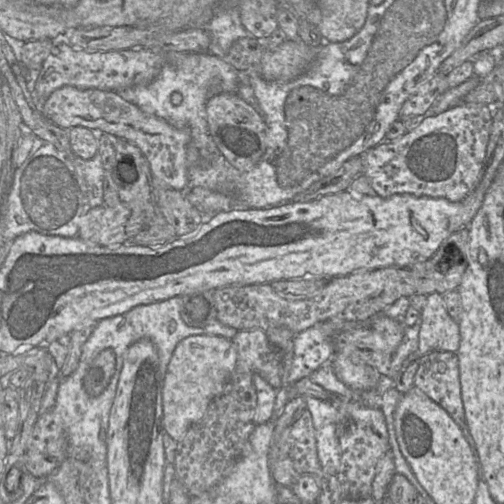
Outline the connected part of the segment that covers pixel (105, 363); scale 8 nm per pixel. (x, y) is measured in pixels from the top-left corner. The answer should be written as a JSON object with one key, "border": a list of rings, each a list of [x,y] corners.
{"border":[[[110,348],[102,350],[92,360],[83,380],[88,395],[96,397],[105,390],[114,373],[115,361],[115,354]]]}

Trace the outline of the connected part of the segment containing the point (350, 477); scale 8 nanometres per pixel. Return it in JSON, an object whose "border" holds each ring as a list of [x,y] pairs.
{"border":[[[304,377],[291,385],[285,385],[288,397],[312,396],[319,400],[330,401],[338,409],[336,435],[341,448],[341,462],[336,474],[341,499],[362,500],[372,497],[372,482],[378,460],[390,451],[385,417],[378,407],[368,407],[351,399],[339,398],[321,386]]]}

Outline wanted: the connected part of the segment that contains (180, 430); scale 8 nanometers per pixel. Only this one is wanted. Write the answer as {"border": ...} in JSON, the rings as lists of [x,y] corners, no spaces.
{"border":[[[189,336],[175,347],[163,378],[162,425],[175,441],[181,441],[189,428],[206,414],[210,403],[224,392],[230,376],[236,370],[237,351],[231,340],[219,336]]]}

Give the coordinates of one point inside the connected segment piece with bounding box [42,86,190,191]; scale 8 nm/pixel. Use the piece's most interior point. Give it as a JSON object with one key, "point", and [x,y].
{"point":[165,147]}

